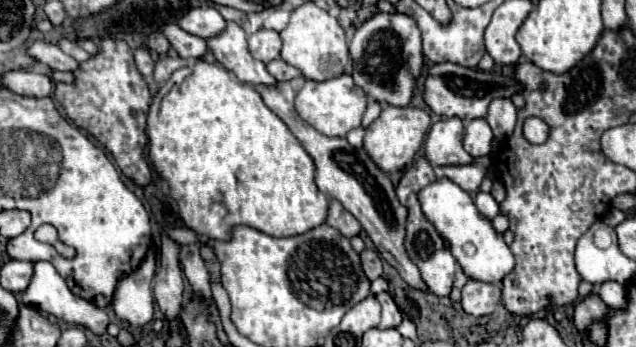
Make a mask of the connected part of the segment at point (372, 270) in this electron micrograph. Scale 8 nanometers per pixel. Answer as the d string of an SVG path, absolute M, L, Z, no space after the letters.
M364 249L360 253L360 257L362 257L362 269L364 269L364 273L366 273L366 277L370 281L374 281L376 277L382 275L382 259L380 259L380 255L376 251Z

